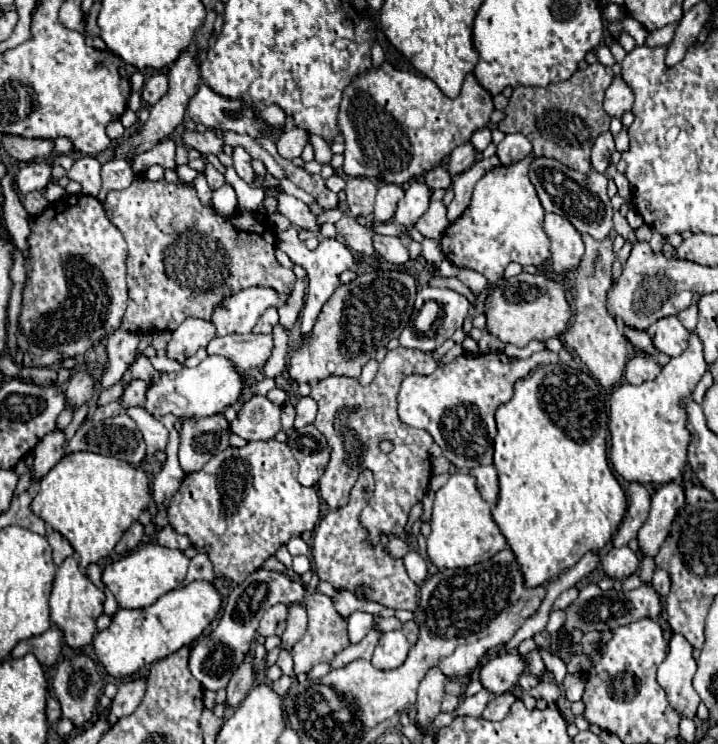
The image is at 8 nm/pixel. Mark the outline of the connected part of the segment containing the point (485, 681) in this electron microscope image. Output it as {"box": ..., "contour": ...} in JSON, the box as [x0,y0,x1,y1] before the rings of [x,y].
{"box":[480,652,528,694],"contour":[[[502,652],[496,658],[488,660],[480,668],[480,682],[494,694],[510,692],[518,678],[526,672],[528,664],[522,654],[508,654]]]}

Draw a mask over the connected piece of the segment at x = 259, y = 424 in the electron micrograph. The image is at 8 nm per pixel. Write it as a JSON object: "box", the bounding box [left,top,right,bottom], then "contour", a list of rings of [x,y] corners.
{"box":[230,396,282,440],"contour":[[[252,396],[230,424],[230,430],[244,440],[270,440],[282,430],[280,406],[272,404],[266,396]]]}

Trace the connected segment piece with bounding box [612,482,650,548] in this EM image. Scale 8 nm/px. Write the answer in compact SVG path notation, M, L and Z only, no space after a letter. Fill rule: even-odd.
M630 482L628 496L630 496L630 504L618 526L618 532L614 534L614 540L612 540L614 548L626 546L632 538L636 538L640 526L646 522L650 512L650 494L640 482Z

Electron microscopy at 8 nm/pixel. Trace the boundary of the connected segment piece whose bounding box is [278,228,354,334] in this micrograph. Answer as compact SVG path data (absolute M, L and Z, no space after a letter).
M288 228L288 230L278 234L278 248L282 248L290 256L290 260L294 264L302 266L308 274L308 292L306 292L306 300L304 300L304 310L302 310L302 334L306 334L306 332L312 330L312 326L316 322L316 316L320 314L322 304L340 286L340 274L354 266L354 256L344 242L338 242L338 238L324 238L320 240L316 250L308 250L304 246L304 242L298 240L298 230L296 228Z

